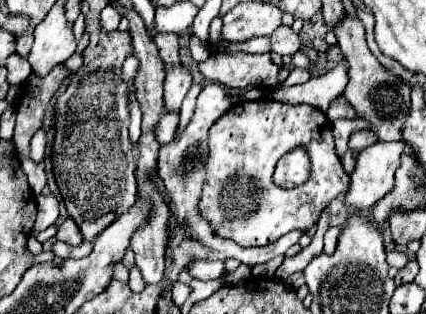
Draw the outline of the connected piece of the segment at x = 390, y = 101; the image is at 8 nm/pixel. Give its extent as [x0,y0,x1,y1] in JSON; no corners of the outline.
[332,16,410,142]

